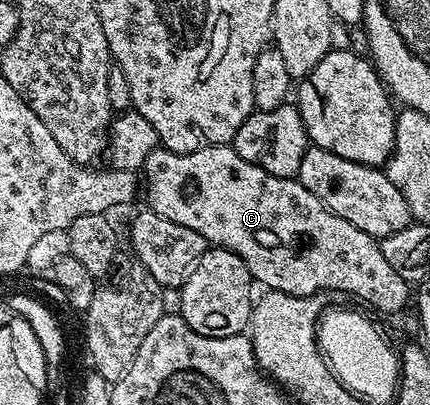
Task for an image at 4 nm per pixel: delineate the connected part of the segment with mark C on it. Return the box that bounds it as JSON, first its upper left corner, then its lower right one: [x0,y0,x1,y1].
[141,145,412,315]

